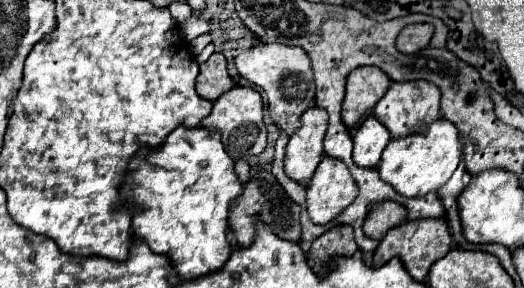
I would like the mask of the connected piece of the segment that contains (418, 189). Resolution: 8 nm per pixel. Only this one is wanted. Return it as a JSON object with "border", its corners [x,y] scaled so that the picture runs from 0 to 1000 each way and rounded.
{"border":[[[834,413],[815,434],[807,462],[784,462],[777,476],[746,483],[723,559],[723,608],[731,628],[754,649],[758,670],[773,684],[807,684],[834,663],[853,635],[880,559],[880,483],[872,441],[853,413]]]}

